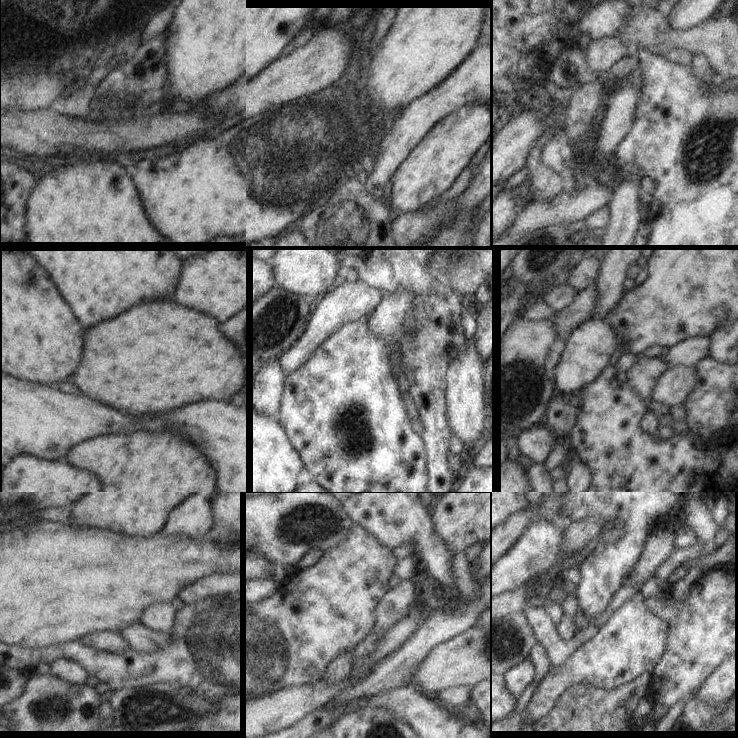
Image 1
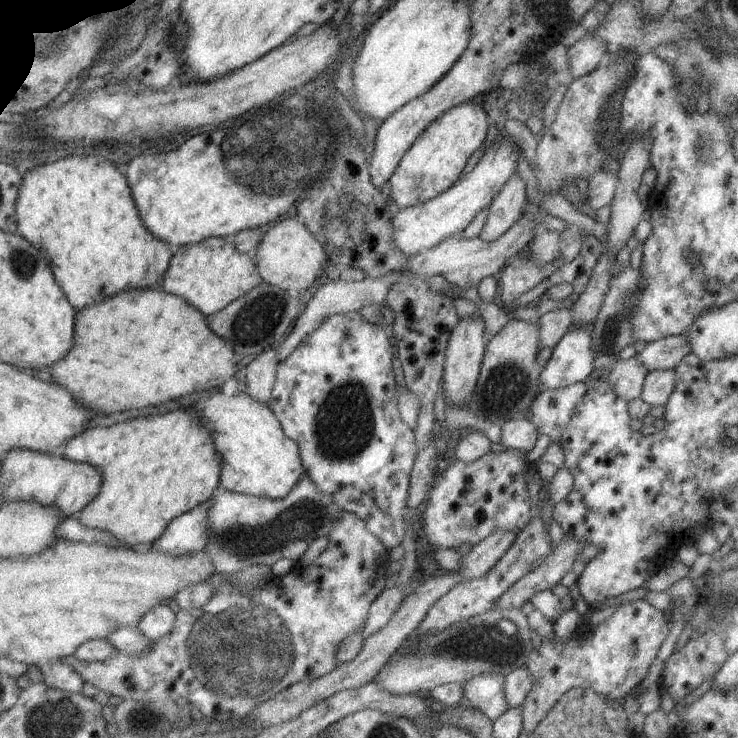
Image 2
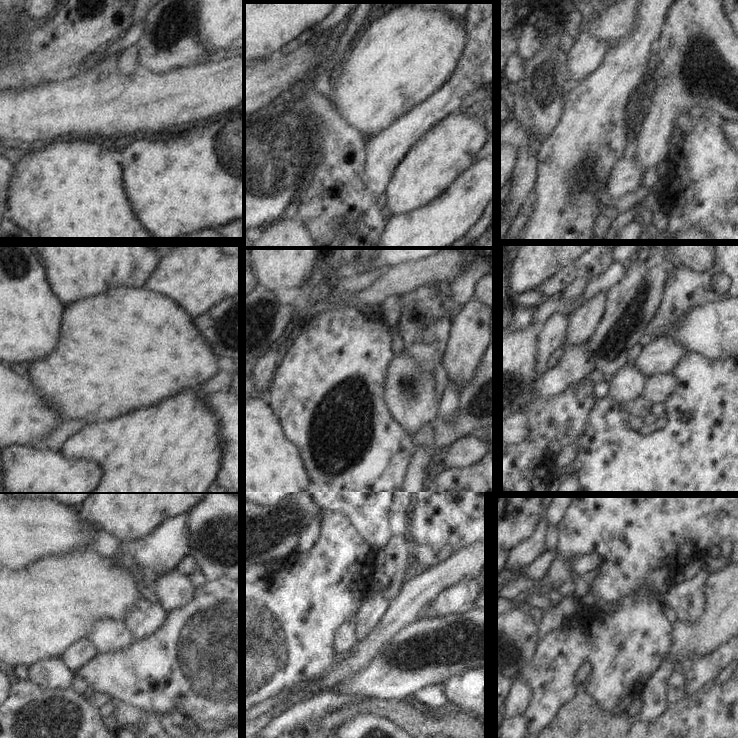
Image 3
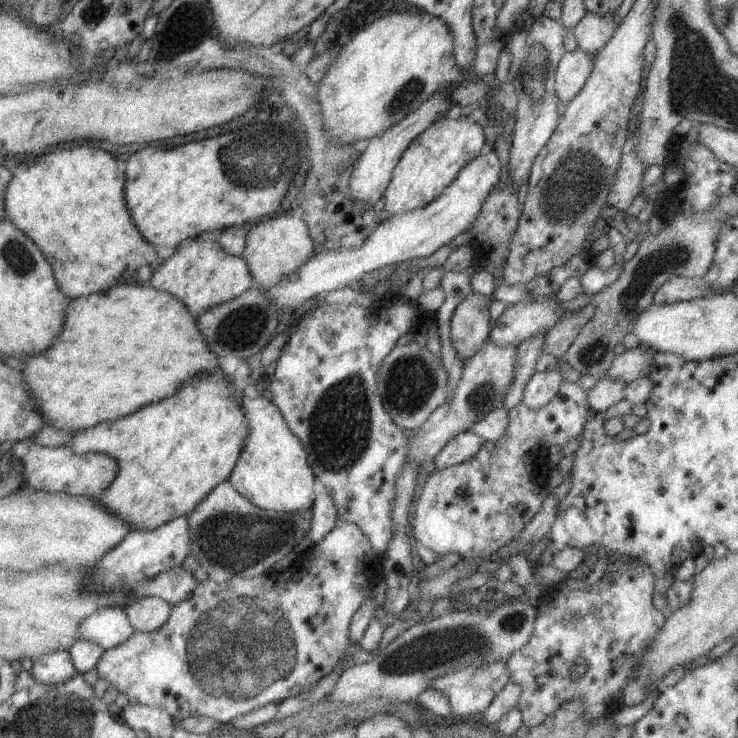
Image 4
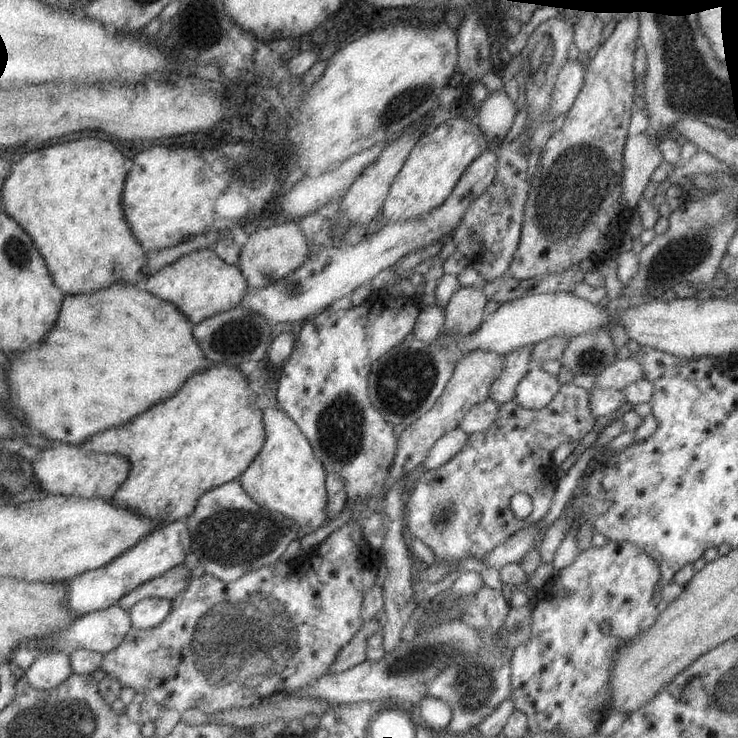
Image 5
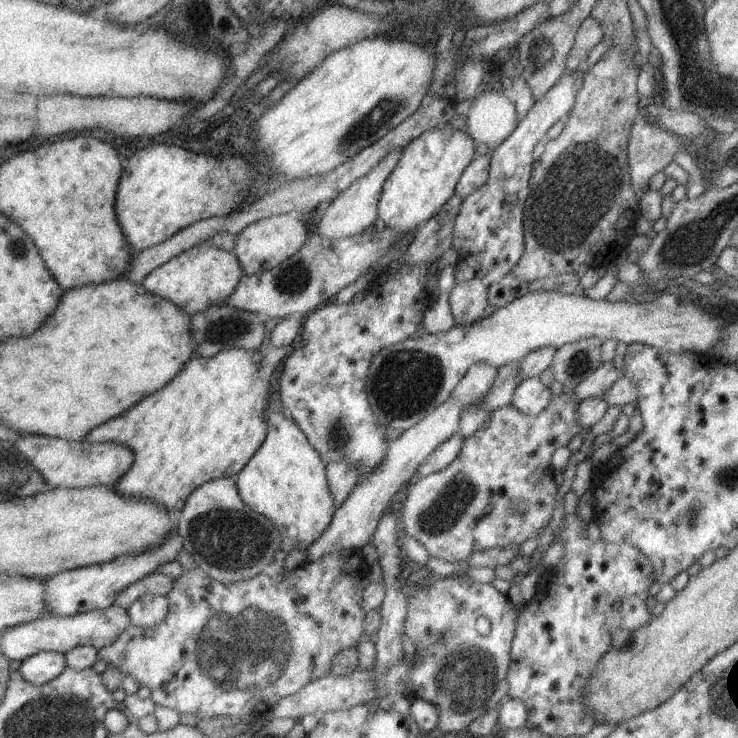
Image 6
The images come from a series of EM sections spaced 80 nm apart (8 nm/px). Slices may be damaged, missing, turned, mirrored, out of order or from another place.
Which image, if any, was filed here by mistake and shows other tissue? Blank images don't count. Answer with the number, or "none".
none

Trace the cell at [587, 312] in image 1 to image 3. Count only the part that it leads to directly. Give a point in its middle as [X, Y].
[552, 335]

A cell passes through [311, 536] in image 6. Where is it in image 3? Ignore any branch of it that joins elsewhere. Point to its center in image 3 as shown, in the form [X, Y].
[268, 468]

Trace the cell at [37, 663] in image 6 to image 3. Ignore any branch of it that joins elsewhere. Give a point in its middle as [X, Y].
[54, 673]

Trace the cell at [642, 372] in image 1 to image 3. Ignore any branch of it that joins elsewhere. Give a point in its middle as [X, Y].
[628, 385]

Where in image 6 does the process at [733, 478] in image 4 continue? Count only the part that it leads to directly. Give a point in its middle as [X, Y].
[709, 464]

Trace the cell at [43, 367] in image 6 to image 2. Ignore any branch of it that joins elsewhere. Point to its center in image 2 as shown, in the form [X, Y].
[146, 348]

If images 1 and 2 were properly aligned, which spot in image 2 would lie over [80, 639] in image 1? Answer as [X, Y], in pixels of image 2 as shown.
[78, 652]

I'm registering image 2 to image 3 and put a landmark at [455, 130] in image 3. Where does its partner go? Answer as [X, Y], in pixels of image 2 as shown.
[456, 127]

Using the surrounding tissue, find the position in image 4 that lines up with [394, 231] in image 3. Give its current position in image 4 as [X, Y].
[395, 228]

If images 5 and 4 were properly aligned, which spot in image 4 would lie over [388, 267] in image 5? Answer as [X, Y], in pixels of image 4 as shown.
[391, 263]

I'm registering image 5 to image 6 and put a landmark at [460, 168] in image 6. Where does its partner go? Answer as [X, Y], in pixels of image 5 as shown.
[464, 166]

